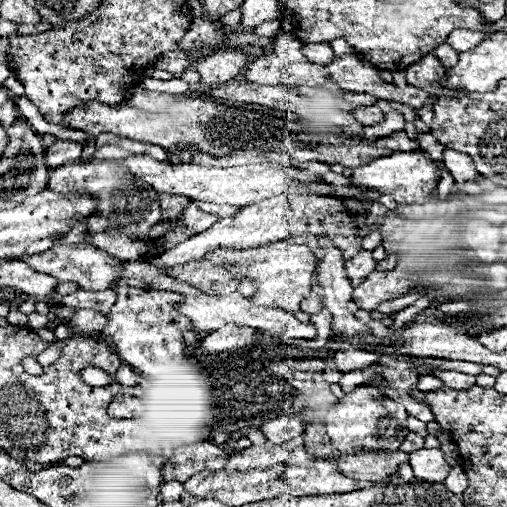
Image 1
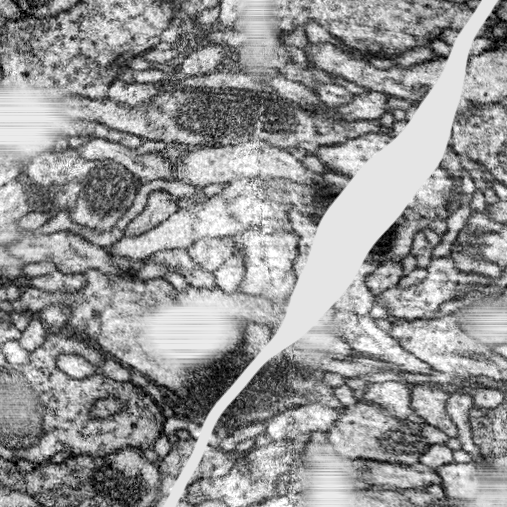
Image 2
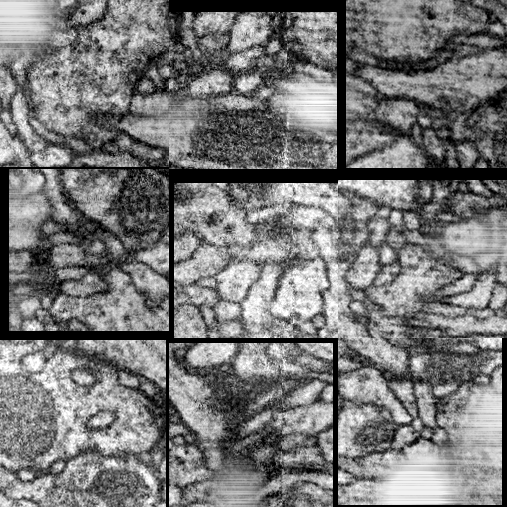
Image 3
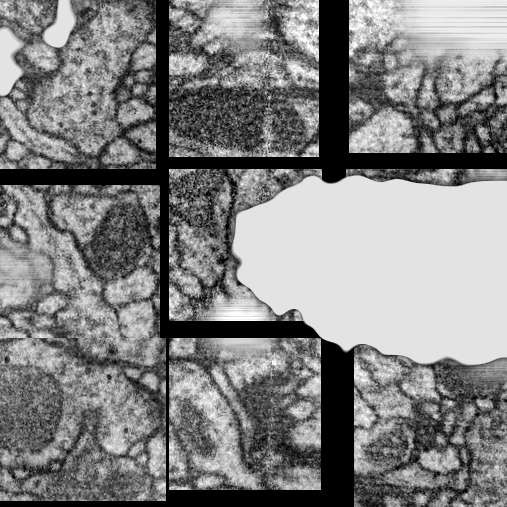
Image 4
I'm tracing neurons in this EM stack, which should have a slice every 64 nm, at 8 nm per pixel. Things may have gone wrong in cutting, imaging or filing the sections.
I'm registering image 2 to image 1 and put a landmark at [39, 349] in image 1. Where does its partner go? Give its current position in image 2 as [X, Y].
[17, 336]

